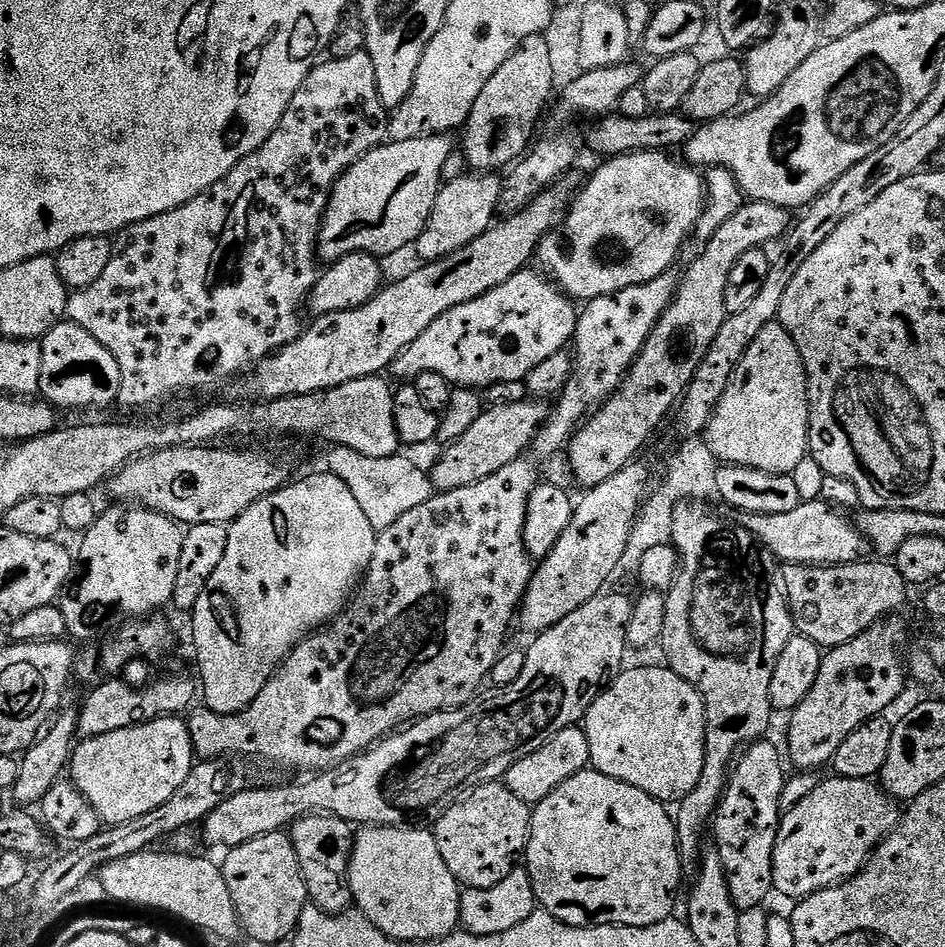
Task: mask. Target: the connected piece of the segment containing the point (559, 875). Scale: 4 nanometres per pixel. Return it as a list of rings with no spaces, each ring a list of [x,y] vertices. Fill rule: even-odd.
[[[585,770],[566,778],[566,782],[562,782],[562,786],[558,786],[558,790],[546,794],[546,798],[542,798],[542,802],[538,802],[532,808],[528,847],[522,853],[522,860],[527,867],[530,882],[534,886],[537,905],[562,923],[575,928],[593,928],[596,924],[621,924],[631,928],[641,928],[642,926],[654,926],[658,922],[669,919],[673,915],[672,907],[676,904],[676,891],[680,888],[682,865],[676,841],[676,822],[673,813],[667,812],[664,808],[667,807],[650,794],[646,794],[626,782],[618,782],[618,778],[610,778],[595,770]]]

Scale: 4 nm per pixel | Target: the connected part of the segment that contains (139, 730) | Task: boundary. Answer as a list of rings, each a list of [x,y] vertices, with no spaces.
[[[179,715],[159,716],[133,728],[80,740],[70,761],[70,779],[90,802],[100,821],[111,826],[158,810],[186,782],[193,763],[187,723]]]

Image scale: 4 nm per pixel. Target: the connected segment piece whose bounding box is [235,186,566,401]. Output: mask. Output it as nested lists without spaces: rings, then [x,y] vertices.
[[[553,186],[546,192],[539,192],[523,210],[505,215],[503,217],[505,220],[497,219],[491,228],[487,228],[482,235],[474,238],[474,242],[462,246],[462,250],[454,250],[454,254],[441,260],[421,263],[419,265],[421,268],[414,269],[409,276],[394,281],[390,286],[388,284],[381,287],[376,296],[361,308],[315,317],[311,321],[313,324],[309,328],[307,325],[297,340],[282,346],[277,352],[261,360],[247,378],[237,379],[235,381],[237,390],[260,392],[261,401],[277,400],[287,396],[325,392],[346,382],[354,382],[358,378],[379,376],[385,370],[391,369],[398,353],[406,350],[406,346],[410,346],[410,342],[414,342],[414,338],[418,338],[418,334],[422,334],[422,330],[426,330],[426,326],[430,326],[434,318],[446,314],[446,310],[454,306],[462,306],[462,302],[470,302],[494,290],[494,286],[502,286],[502,282],[514,278],[514,274],[523,272],[529,267],[528,259],[531,256],[533,259],[541,240],[547,232],[551,232],[556,227],[565,211],[566,200],[564,204],[564,196],[558,189],[559,187]]]

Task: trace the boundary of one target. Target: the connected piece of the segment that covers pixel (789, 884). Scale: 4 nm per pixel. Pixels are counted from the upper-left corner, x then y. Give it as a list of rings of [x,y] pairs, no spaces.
[[[833,775],[831,779],[821,779],[816,789],[806,794],[798,806],[787,809],[780,817],[772,859],[772,887],[777,893],[789,896],[792,902],[799,902],[822,888],[830,888],[855,876],[867,864],[876,845],[896,826],[897,801],[879,783],[838,775]]]

